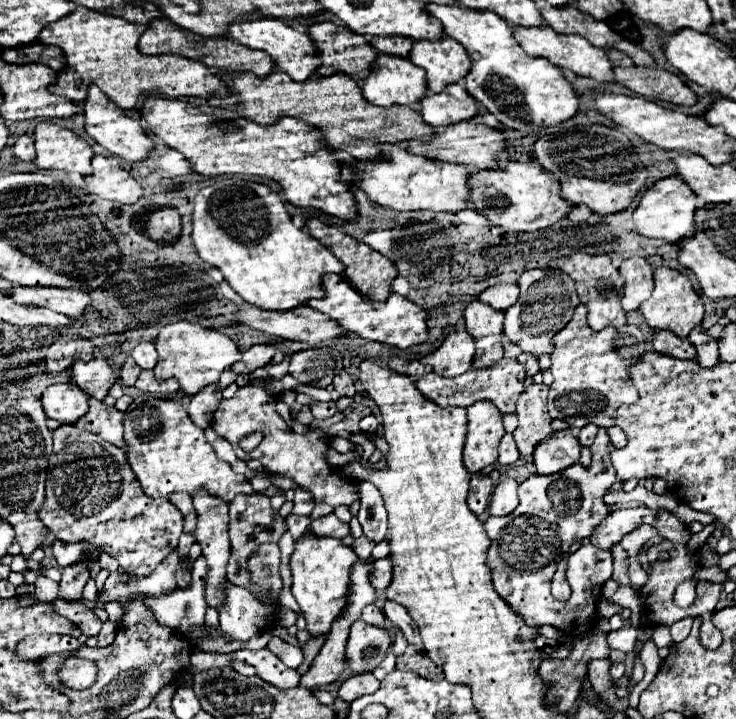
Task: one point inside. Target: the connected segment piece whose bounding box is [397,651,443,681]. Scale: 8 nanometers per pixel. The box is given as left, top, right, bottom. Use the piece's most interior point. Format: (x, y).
(415, 661)

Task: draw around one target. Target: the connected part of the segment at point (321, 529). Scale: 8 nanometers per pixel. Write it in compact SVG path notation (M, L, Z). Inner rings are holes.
M335 513L311 521L309 529L311 529L315 535L333 535L333 537L339 537L339 539L343 539L343 537L347 537L347 535L351 533L351 531L349 531L349 525L343 523L343 521L339 521L339 519L335 517Z

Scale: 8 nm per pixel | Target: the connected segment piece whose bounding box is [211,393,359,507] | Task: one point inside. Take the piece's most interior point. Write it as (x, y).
(300, 457)

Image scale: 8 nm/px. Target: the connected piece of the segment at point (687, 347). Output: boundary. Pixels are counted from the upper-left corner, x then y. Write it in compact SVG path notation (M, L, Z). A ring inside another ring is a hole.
M663 329L653 337L653 349L663 355L671 355L677 359L695 359L695 345L689 339L681 339L675 333Z

